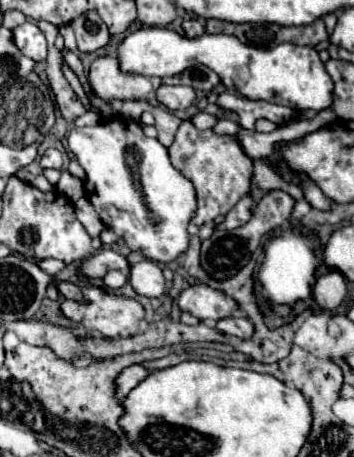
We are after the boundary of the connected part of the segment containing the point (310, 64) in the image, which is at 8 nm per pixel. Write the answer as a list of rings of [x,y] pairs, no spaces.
[[[143,27],[123,39],[119,45],[121,69],[127,73],[139,73],[147,77],[171,77],[179,75],[193,65],[207,65],[213,69],[221,83],[251,101],[269,101],[303,109],[331,109],[333,105],[333,81],[319,59],[317,49],[299,47],[293,43],[281,43],[269,49],[251,47],[241,43],[233,35],[203,33],[199,37],[185,37],[167,27]]]

